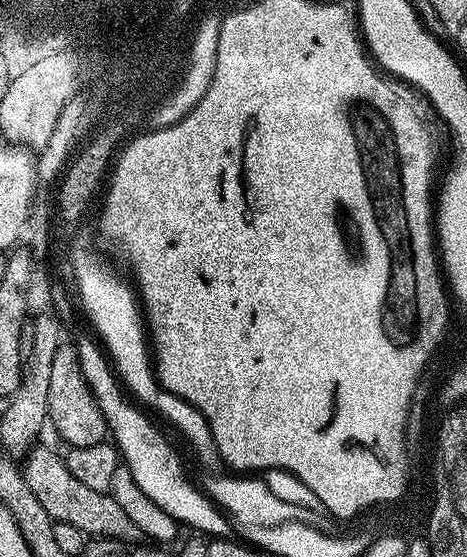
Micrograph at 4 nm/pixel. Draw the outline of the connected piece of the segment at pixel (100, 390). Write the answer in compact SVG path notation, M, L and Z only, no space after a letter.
M81 342L76 348L83 376L103 412L108 433L123 459L123 465L131 472L131 476L135 476L135 484L139 484L139 488L143 488L143 492L147 492L147 496L151 496L151 500L155 500L155 504L159 504L159 508L163 508L163 512L167 512L182 527L190 526L193 529L190 531L200 532L217 540L228 539L232 535L229 533L232 532L234 523L212 499L196 485L193 487L189 483L172 444L157 431L156 424L149 419L152 417L139 408L126 406L123 393L117 392L116 383L109 377L101 355L97 354L97 350L89 342Z

